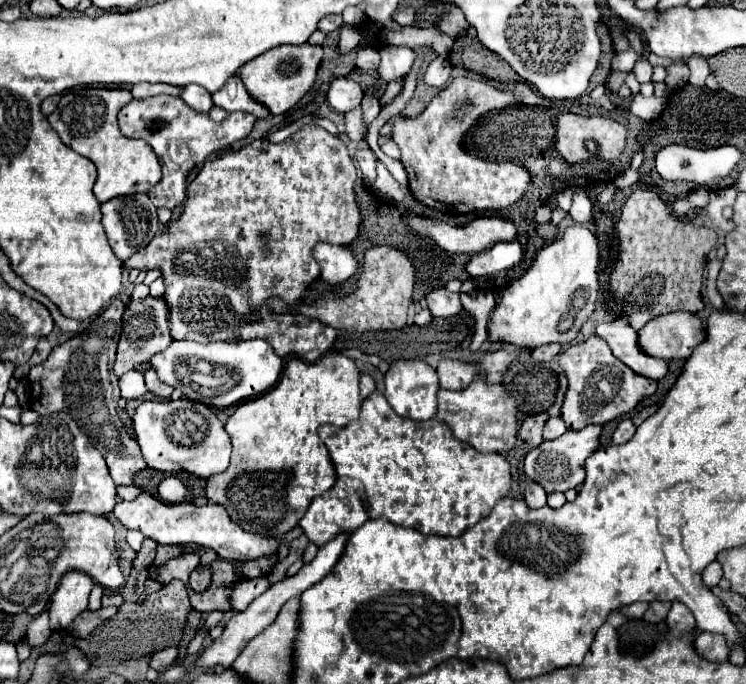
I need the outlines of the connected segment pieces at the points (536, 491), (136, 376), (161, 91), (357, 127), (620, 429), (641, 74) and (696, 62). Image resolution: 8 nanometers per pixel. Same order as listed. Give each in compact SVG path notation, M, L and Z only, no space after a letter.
M529 483L529 485L525 487L525 501L527 501L533 509L543 507L543 505L547 503L547 493L545 493L545 489L539 487L537 483Z
M141 371L125 373L125 377L119 379L119 387L121 387L121 397L123 399L139 399L147 391Z
M137 83L131 87L131 95L135 99L141 97L153 97L153 95L177 95L179 97L181 89L173 85L151 85L151 83Z
M361 107L351 109L345 113L345 127L347 127L347 137L351 141L361 141L365 135L365 123L363 123L363 112Z
M623 419L623 421L617 425L615 433L613 433L613 443L615 443L615 445L627 443L627 441L633 437L633 433L635 433L635 425L631 423L631 419Z
M639 57L639 61L633 67L633 75L637 77L637 81L639 83L649 83L651 81L651 73L653 73L651 63L645 57Z
M689 57L687 59L687 65L689 65L689 83L695 85L695 87L703 87L705 85L705 79L709 75L709 65L707 65L707 59L703 57Z

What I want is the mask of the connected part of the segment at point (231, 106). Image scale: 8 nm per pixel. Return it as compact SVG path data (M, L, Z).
M233 75L221 91L213 93L213 103L217 107L223 107L227 113L233 113L233 111L247 111L247 113L253 113L255 117L259 119L265 119L269 117L269 111L257 103L255 99L251 99L251 95L245 91L241 79L237 75Z

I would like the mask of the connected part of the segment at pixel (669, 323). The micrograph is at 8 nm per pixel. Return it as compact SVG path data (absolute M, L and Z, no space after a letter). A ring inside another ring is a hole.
M673 311L655 317L637 333L637 341L643 353L663 361L687 359L703 339L703 323L697 315L685 311Z

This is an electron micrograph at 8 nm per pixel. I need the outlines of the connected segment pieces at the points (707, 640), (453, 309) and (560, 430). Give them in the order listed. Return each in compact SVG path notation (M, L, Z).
M699 633L699 637L695 639L695 649L703 659L713 663L723 663L729 657L727 641L719 633Z
M445 287L431 291L427 295L427 305L433 317L453 317L463 311L459 293L451 293Z
M551 417L547 423L545 423L545 431L543 431L543 439L545 441L551 441L551 439L557 439L561 437L563 433L567 431L565 423L561 417Z

